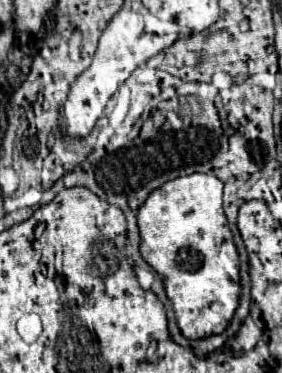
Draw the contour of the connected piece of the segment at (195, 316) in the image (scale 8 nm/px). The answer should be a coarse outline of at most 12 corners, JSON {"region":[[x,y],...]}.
{"region":[[222,181],[164,183],[138,209],[140,253],[182,335],[224,333],[240,257]]}

